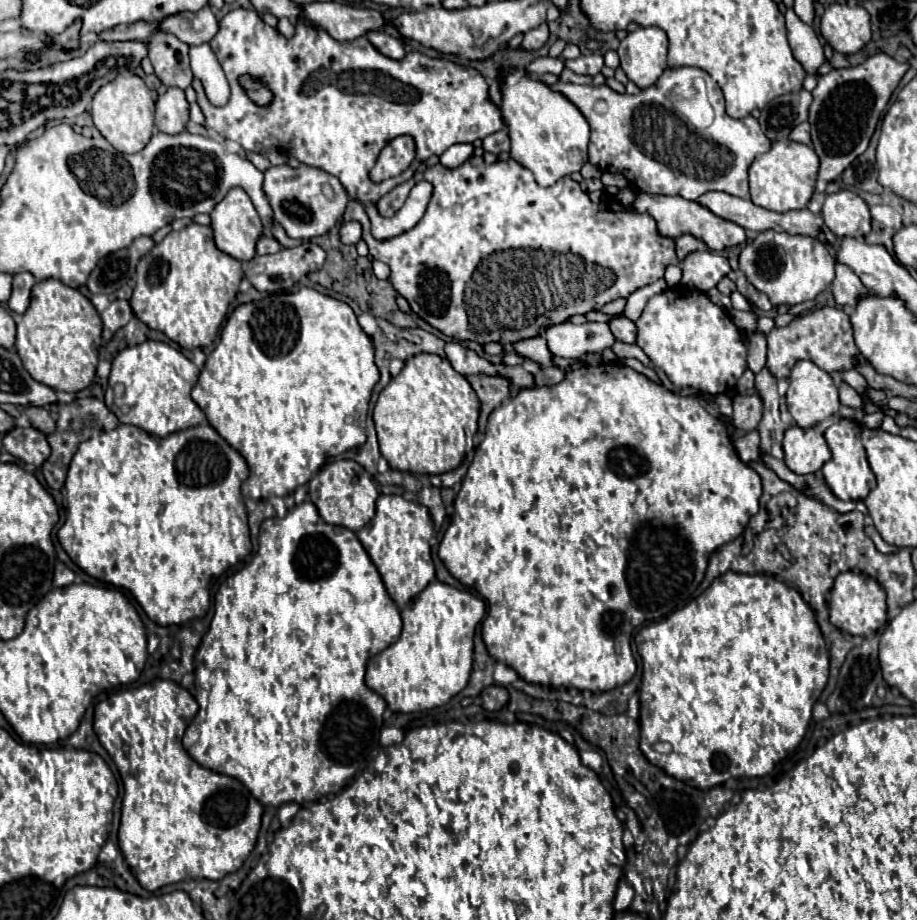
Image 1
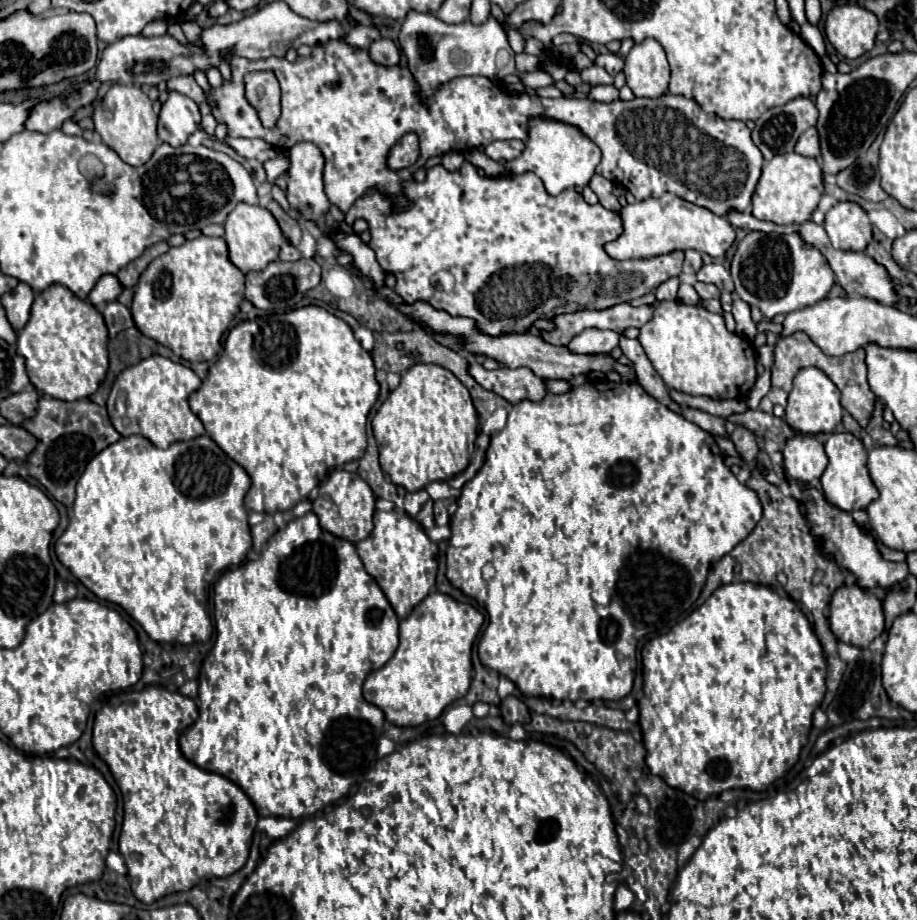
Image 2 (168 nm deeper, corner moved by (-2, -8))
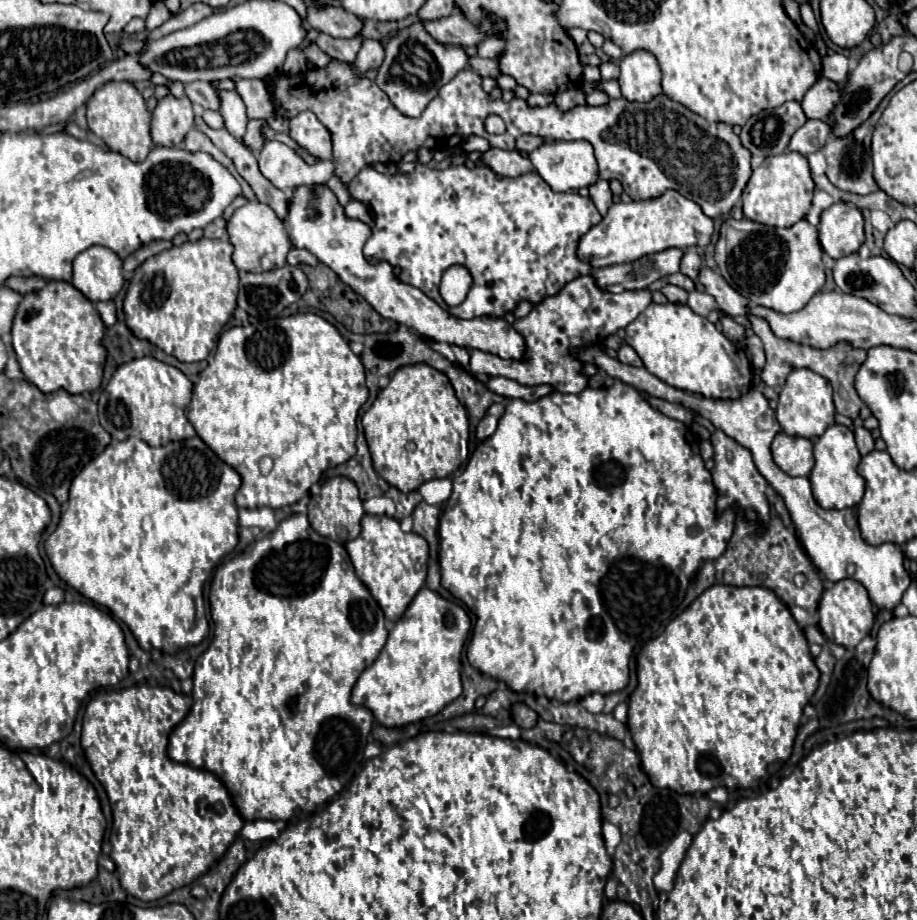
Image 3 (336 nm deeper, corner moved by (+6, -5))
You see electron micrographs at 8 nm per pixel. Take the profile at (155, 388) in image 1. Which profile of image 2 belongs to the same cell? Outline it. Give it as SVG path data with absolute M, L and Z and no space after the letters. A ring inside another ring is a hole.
M152 354L150 358L140 360L138 364L124 368L112 388L112 396L108 398L108 414L114 428L122 436L140 434L148 438L158 448L168 448L172 442L178 440L192 440L204 434L204 424L200 418L190 410L188 396L200 388L200 378L186 366L172 362L170 358ZM124 388L126 392L126 414L116 414L116 392Z

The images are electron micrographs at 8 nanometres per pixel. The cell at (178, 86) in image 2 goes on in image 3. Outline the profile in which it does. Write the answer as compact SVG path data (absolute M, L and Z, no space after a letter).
M194 81L194 83L188 83L186 85L186 95L192 103L204 107L204 109L212 109L212 111L218 111L220 107L220 97L218 93L210 87L210 83L206 81Z

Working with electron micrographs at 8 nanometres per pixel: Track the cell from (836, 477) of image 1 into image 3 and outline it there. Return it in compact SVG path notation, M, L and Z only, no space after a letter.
M832 425L822 437L814 441L814 459L816 465L810 473L812 493L820 507L824 509L848 509L856 507L864 497L864 479L858 475L860 453L856 449L854 433L844 425Z

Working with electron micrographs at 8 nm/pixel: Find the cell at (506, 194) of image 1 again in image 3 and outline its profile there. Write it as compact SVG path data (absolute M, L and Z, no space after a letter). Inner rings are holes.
M418 163L412 173L406 175L384 175L370 167L362 169L350 181L350 193L356 201L366 203L374 213L374 233L364 245L364 255L372 261L386 259L390 265L400 267L400 281L418 287L430 299L434 299L442 309L458 319L472 319L472 317L502 317L504 313L512 311L518 301L526 299L530 303L538 303L544 297L556 293L568 281L592 273L596 283L610 291L632 291L644 289L650 283L668 277L680 269L680 259L684 255L682 249L664 249L660 253L642 257L638 261L626 265L610 265L602 269L592 269L588 263L582 263L576 257L576 241L596 223L602 221L602 215L594 207L594 203L578 193L556 193L548 187L548 183L538 173L526 173L524 177L500 179L488 167L474 167L468 169L464 165L448 167L448 169L432 169L428 165ZM450 265L466 265L472 273L472 289L464 303L458 307L448 307L438 293L440 277Z

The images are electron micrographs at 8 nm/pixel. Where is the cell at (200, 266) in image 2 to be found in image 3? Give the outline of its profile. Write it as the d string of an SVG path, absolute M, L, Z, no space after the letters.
M200 239L144 261L134 271L124 299L128 329L182 363L204 361L236 309L238 269L232 263L232 251L228 239Z

